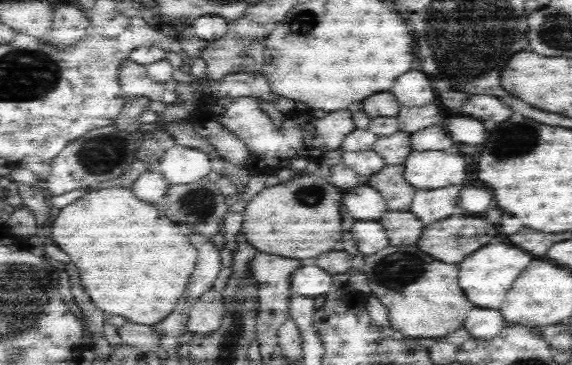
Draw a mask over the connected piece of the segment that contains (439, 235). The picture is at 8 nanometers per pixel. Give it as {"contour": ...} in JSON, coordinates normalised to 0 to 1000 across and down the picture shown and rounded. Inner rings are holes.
{"contour":[[[790,592],[741,625],[731,679],[780,723],[801,723],[818,696],[860,663],[867,625],[843,597]]]}

